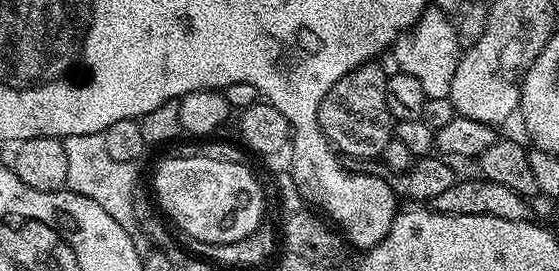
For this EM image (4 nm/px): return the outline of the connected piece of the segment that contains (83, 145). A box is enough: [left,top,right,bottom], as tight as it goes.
[64,134,151,255]

